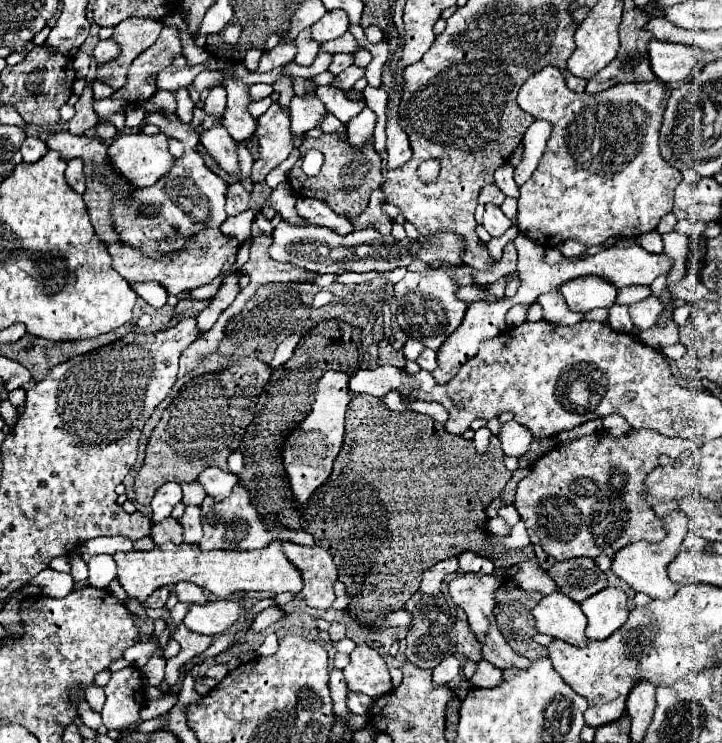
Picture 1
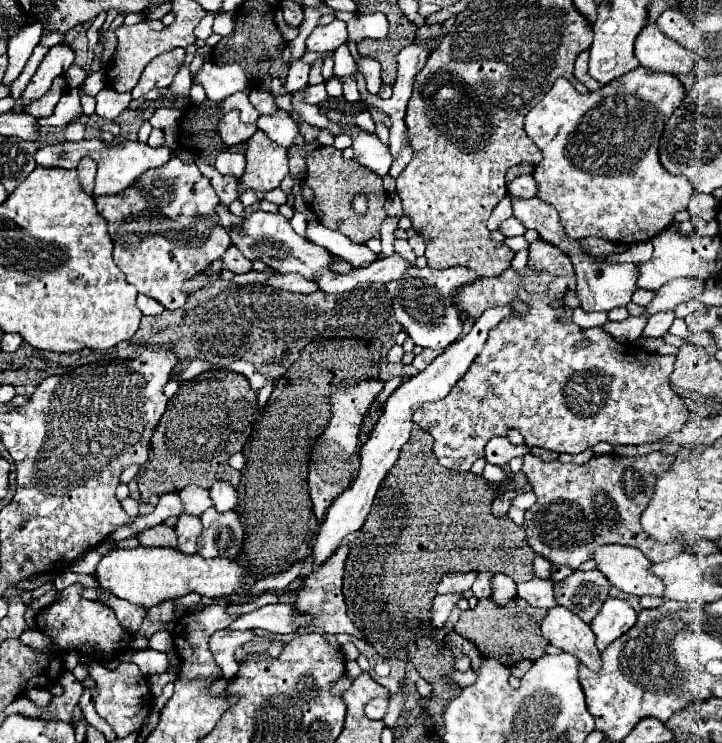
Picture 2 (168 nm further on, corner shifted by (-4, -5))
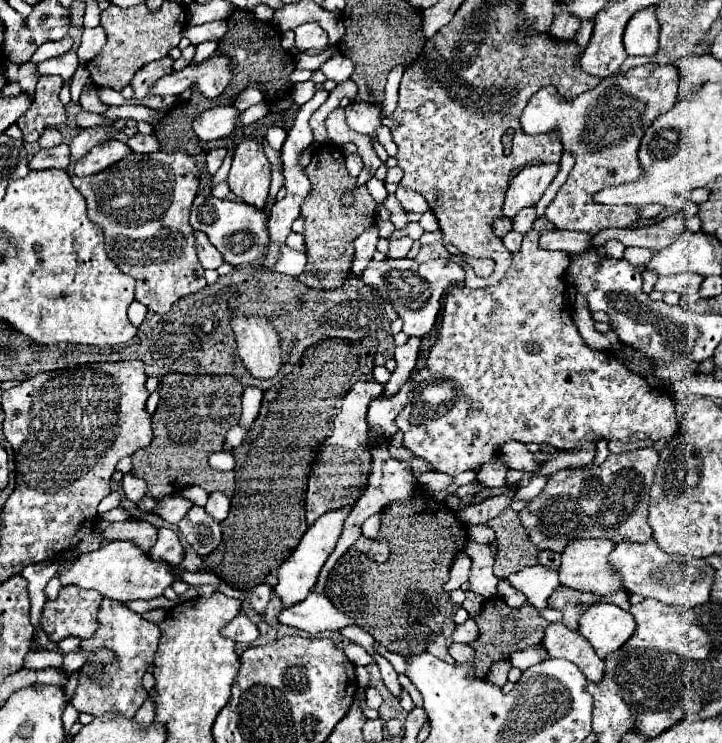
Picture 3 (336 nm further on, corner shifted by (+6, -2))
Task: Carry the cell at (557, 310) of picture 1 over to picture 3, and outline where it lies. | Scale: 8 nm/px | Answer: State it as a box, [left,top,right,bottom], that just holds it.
[656,274,702,294]

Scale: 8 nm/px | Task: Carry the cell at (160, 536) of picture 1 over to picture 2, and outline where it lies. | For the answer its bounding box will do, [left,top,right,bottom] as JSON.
[138,525,178,547]

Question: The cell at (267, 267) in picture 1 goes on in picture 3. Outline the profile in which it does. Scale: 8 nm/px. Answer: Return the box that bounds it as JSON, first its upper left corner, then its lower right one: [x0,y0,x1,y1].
[194,232,222,270]

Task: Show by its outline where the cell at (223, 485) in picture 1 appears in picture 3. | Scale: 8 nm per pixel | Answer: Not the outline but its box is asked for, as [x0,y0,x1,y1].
[204,492,230,522]

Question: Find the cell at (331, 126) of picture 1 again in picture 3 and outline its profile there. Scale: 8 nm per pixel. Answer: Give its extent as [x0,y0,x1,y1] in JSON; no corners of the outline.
[346,154,362,178]

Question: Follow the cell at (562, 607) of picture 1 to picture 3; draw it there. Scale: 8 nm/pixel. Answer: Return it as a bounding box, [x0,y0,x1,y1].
[542,622,604,682]

